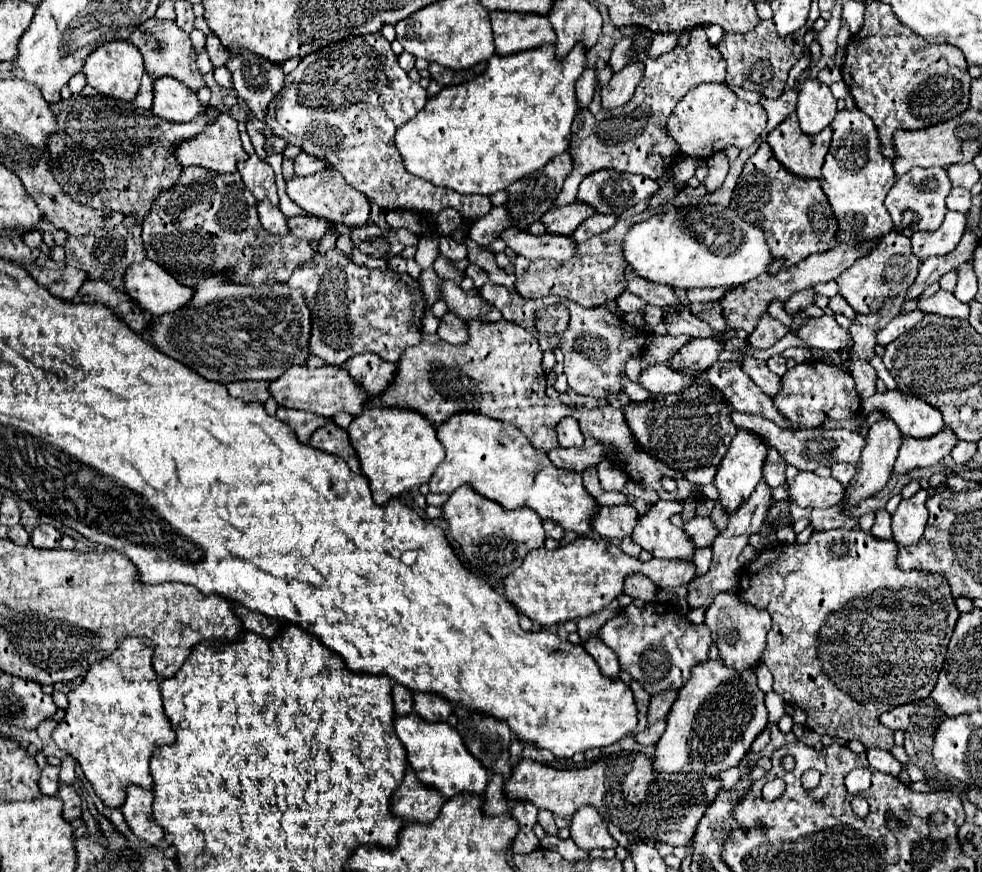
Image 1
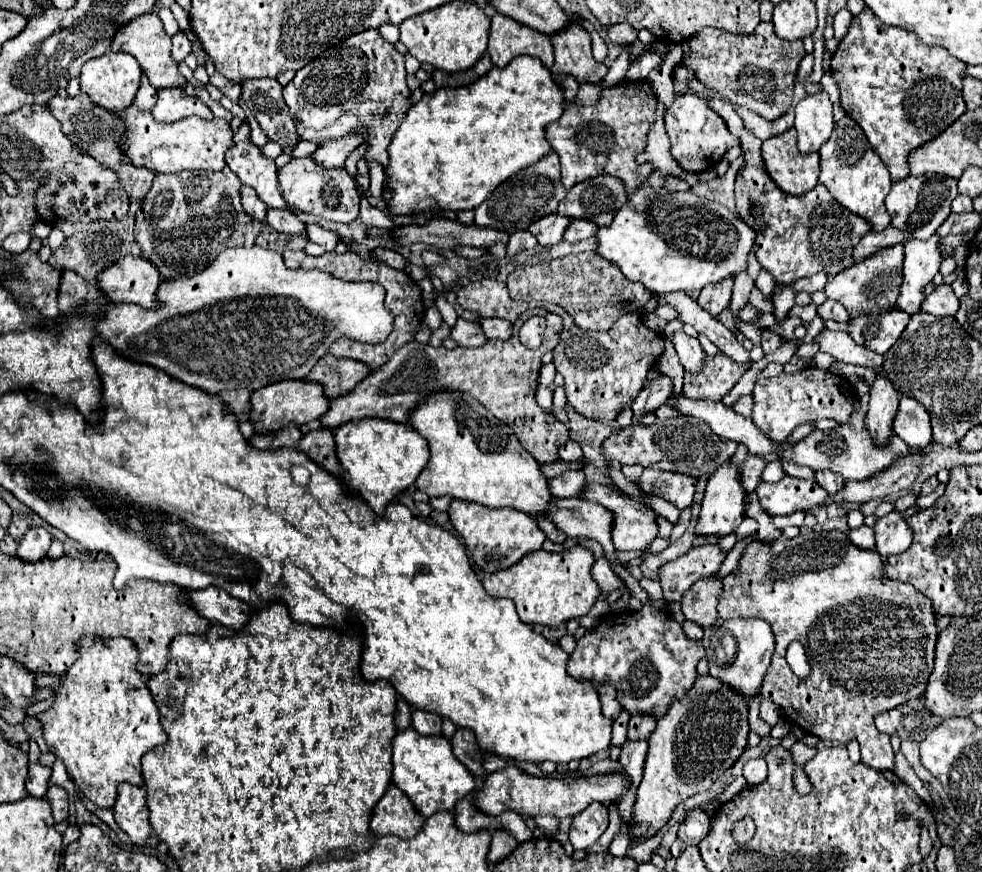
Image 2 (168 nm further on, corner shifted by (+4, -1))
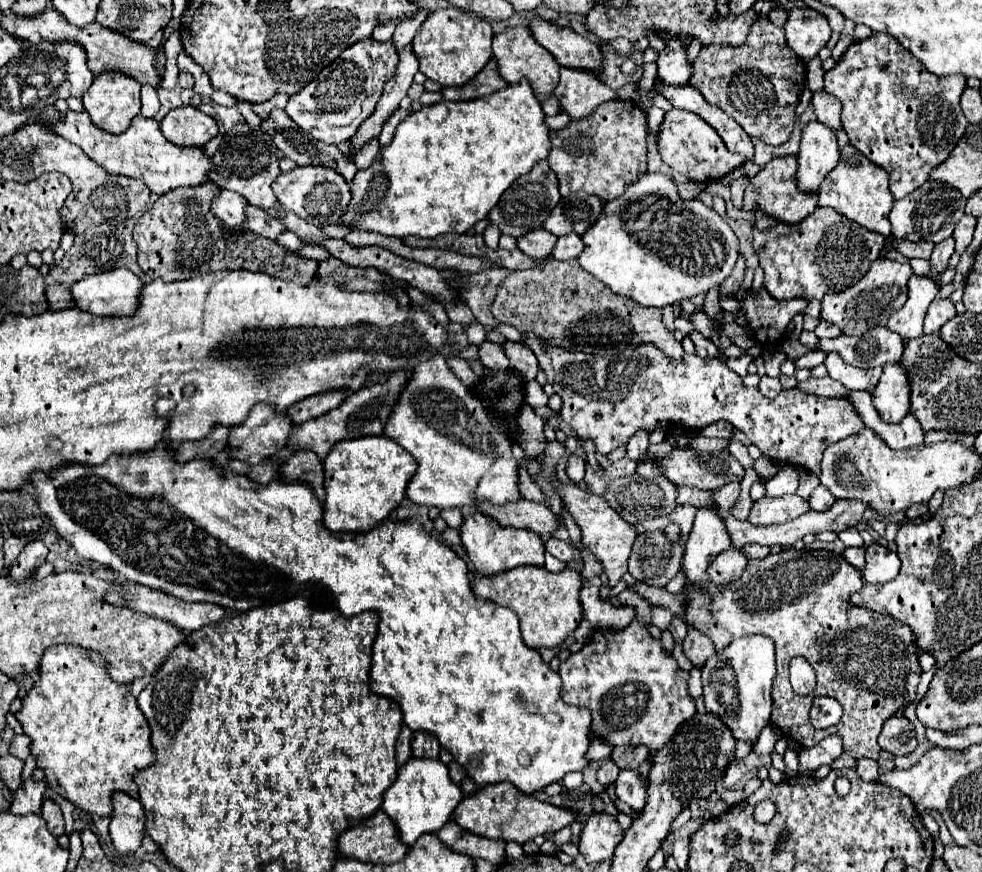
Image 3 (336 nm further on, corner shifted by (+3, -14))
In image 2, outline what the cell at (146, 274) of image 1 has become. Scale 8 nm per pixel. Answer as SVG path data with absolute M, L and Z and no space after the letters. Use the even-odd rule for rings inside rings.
M123 257L111 269L99 275L99 289L107 293L113 303L135 303L145 309L157 309L157 289L161 275L151 261L143 257Z

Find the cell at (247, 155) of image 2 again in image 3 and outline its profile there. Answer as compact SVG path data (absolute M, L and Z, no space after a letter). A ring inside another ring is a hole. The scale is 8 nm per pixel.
M246 122L236 124L232 128L232 132L224 134L212 162L214 168L208 174L208 180L214 182L218 188L224 190L232 190L238 192L240 196L244 196L250 204L258 206L258 208L272 208L276 204L276 196L272 192L272 182L274 178L280 174L278 168L278 156L270 150L270 146L276 146L272 142L272 138L262 132L262 130L252 130Z

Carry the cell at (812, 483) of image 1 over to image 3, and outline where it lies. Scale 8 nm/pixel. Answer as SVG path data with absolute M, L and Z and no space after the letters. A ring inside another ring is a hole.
M782 496L782 498L760 498L752 504L748 522L754 526L768 526L768 524L780 524L786 520L794 520L808 512L808 502L804 502L800 496Z

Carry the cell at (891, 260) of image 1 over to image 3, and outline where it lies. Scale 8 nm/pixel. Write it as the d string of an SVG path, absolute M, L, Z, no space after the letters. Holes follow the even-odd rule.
M878 258L872 262L868 274L854 284L852 288L838 292L838 294L826 294L822 298L822 312L820 318L838 326L842 334L846 336L860 336L872 326L886 326L892 312L904 306L908 298L908 278L914 274L910 264L900 264L888 258Z

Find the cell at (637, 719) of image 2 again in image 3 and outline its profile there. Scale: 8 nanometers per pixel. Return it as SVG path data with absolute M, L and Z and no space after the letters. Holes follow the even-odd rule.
M618 746L612 750L610 760L620 768L620 770L636 770L636 766L640 766L640 762L644 762L644 758L648 758L648 750L644 750L644 746Z

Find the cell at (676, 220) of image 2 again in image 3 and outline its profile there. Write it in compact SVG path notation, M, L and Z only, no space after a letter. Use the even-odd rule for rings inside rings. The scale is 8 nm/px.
M660 172L640 174L620 198L606 202L600 218L582 234L582 242L584 250L576 260L586 272L612 288L612 292L654 308L664 308L720 286L730 276L738 258L738 238L726 220L700 200L678 198L674 180Z

